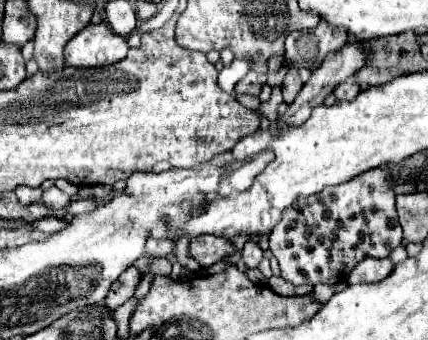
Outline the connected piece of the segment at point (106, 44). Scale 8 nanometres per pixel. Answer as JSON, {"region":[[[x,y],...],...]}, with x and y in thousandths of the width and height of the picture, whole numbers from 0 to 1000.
{"region":[[[203,74],[152,132],[152,185],[171,197],[245,197],[283,179],[301,150],[292,109],[264,97],[255,74]]]}

